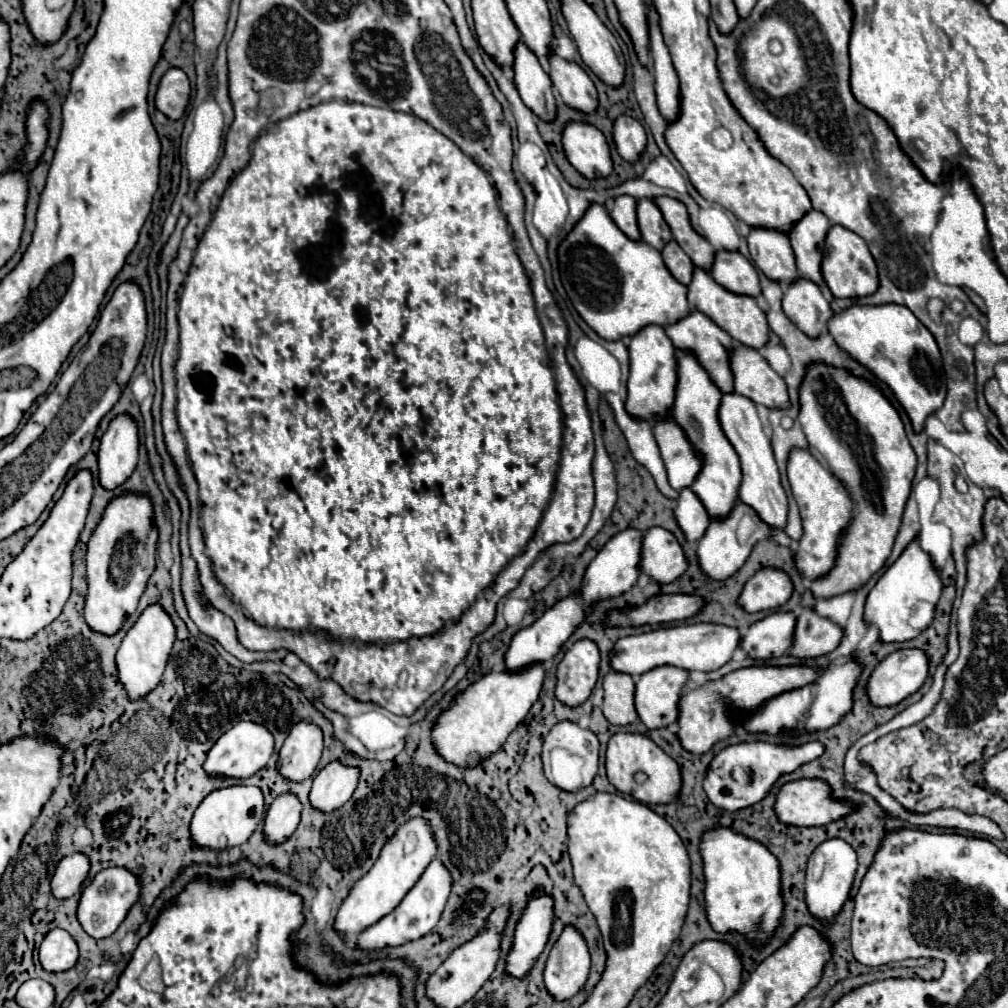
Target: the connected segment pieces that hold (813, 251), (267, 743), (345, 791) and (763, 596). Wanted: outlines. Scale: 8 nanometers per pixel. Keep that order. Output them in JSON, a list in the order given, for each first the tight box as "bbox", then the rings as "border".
[{"bbox":[790,209,832,285],"border":[[[812,209],[790,231],[790,243],[796,255],[796,265],[800,275],[818,285],[824,283],[820,263],[822,263],[824,239],[830,227],[832,223],[826,219],[826,215]]]},{"bbox":[206,721,274,779],"border":[[[240,721],[230,731],[226,731],[216,741],[216,745],[210,749],[208,759],[206,759],[206,771],[214,777],[244,779],[244,777],[258,773],[268,763],[272,753],[274,753],[272,733],[264,725],[258,725],[258,723],[252,723],[252,721]]]},{"bbox":[310,759,360,811],"border":[[[340,759],[330,761],[324,769],[318,771],[312,791],[310,803],[320,811],[340,809],[354,793],[358,785],[360,769],[344,765]]]},{"bbox":[738,567,794,613],"border":[[[766,567],[760,569],[754,577],[750,577],[750,581],[744,585],[738,603],[748,613],[778,609],[790,599],[792,591],[794,585],[786,571],[776,567]]]}]

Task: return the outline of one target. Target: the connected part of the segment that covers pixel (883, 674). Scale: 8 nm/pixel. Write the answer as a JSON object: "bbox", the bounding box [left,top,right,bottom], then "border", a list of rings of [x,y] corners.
{"bbox":[868,649,930,705],"border":[[[898,649],[872,671],[868,681],[874,705],[896,705],[918,691],[928,677],[930,659],[922,649]]]}

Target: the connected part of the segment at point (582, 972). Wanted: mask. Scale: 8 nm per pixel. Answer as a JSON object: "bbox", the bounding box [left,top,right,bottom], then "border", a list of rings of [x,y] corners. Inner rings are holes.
{"bbox":[544,925,590,1001],"border":[[[566,925],[558,941],[552,945],[546,961],[544,969],[546,989],[558,1001],[570,999],[586,983],[588,971],[590,971],[588,945],[578,927]]]}

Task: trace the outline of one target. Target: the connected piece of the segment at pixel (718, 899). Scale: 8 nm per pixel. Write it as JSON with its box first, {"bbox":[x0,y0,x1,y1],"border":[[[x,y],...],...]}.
{"bbox":[702,829,782,945],"border":[[[714,829],[702,837],[706,877],[706,915],[720,933],[740,931],[756,945],[766,945],[782,917],[778,859],[758,841],[750,841],[732,829]]]}

